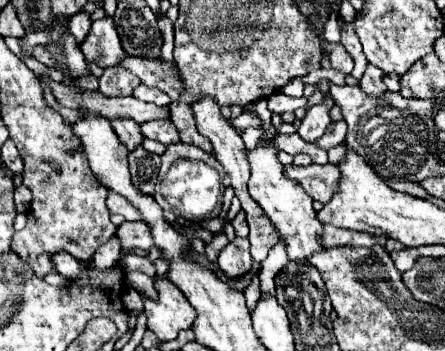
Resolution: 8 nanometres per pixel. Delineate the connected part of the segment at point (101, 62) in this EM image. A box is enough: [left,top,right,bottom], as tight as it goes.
[82,18,126,68]

